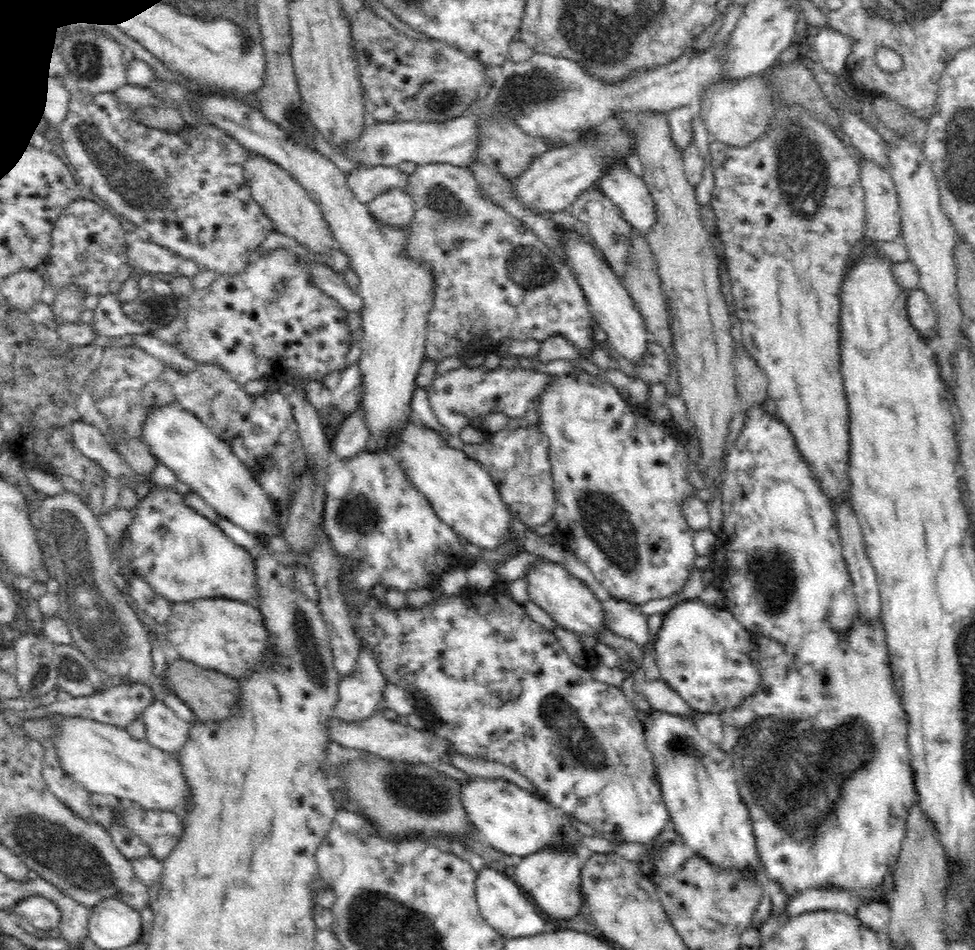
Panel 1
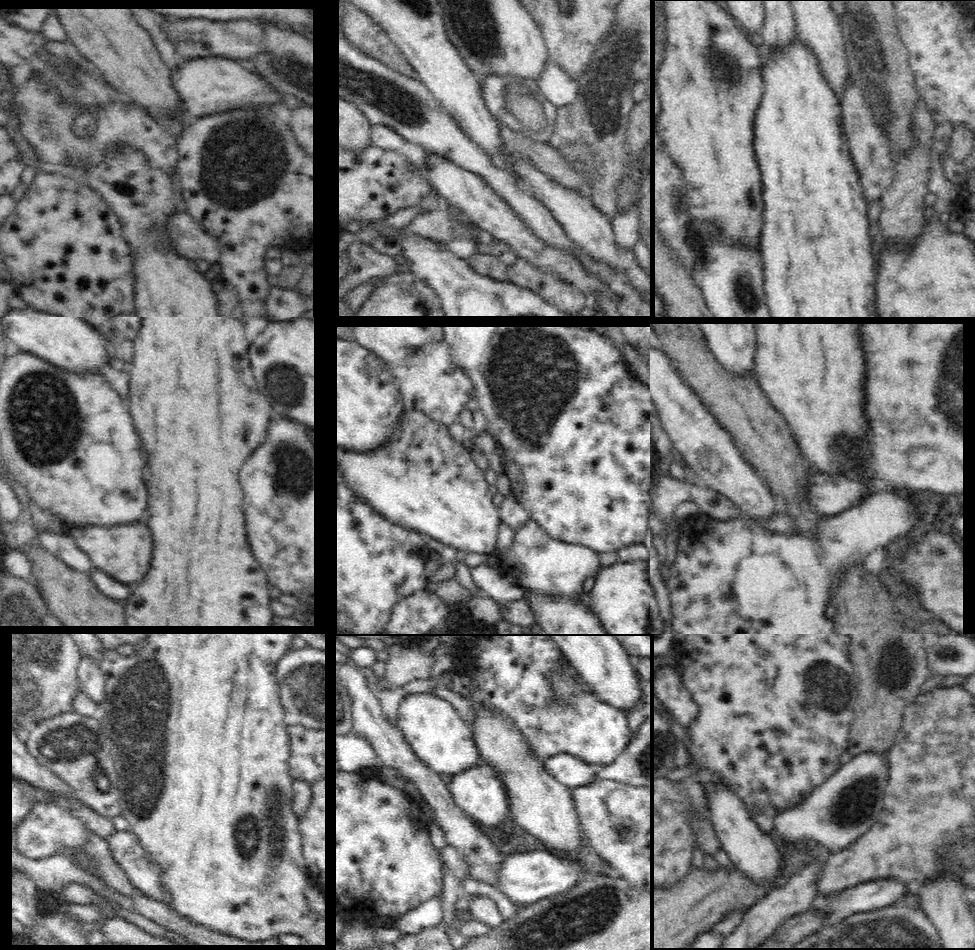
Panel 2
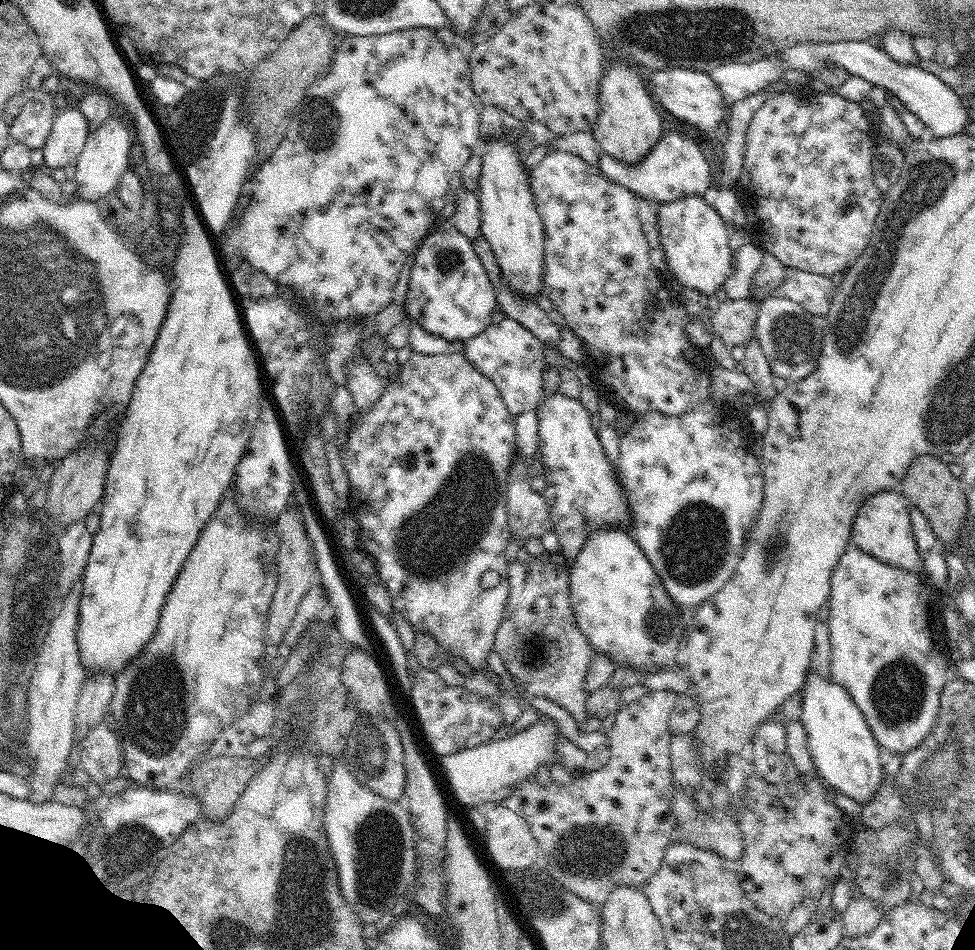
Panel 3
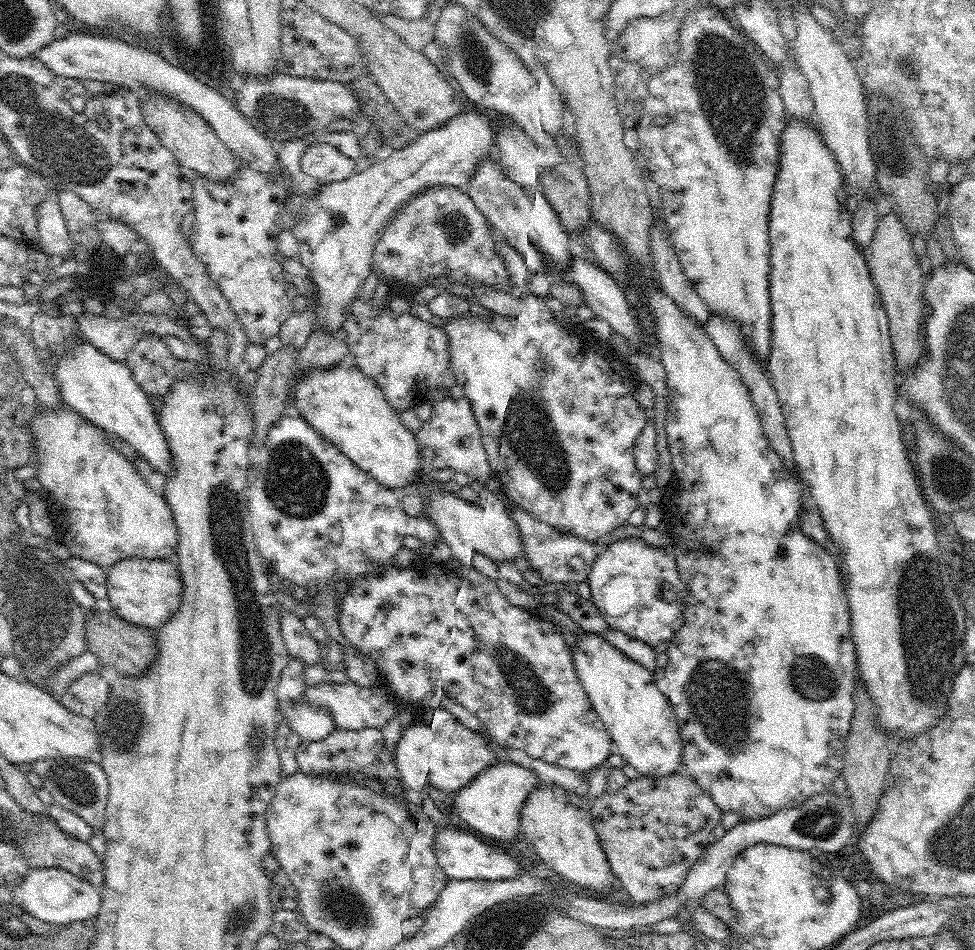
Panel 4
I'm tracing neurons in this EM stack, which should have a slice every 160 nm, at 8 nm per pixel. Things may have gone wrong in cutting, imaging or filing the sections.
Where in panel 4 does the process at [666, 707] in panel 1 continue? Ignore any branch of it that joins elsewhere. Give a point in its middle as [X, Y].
[645, 655]

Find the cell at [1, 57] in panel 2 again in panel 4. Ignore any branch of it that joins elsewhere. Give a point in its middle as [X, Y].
[76, 56]

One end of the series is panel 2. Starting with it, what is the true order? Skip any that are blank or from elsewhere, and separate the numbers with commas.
2, 3, 4, 1

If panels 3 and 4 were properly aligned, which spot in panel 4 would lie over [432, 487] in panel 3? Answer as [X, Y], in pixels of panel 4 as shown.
[558, 407]

